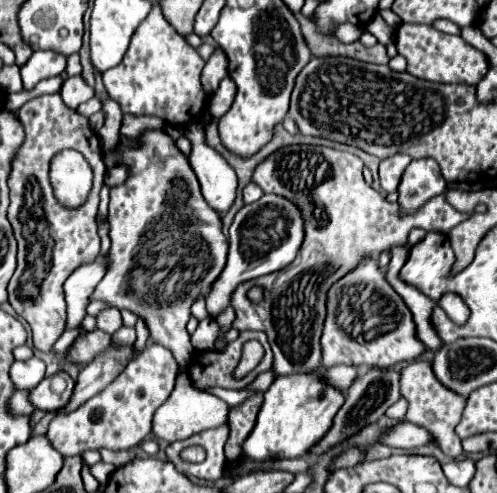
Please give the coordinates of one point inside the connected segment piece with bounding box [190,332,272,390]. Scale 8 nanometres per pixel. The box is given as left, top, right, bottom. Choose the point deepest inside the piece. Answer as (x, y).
(212, 368)

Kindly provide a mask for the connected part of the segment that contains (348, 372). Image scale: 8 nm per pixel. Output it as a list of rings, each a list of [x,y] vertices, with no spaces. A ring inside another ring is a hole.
[[[332,366],[332,368],[324,370],[322,374],[324,374],[324,380],[328,380],[332,386],[346,392],[348,386],[352,384],[352,380],[356,378],[356,368],[354,366]]]

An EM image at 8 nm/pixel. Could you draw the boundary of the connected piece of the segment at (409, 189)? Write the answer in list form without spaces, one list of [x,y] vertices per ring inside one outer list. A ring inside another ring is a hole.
[[[412,160],[404,170],[404,176],[398,186],[398,194],[402,196],[400,206],[404,212],[416,212],[428,198],[444,192],[446,180],[440,176],[440,168],[436,160]]]

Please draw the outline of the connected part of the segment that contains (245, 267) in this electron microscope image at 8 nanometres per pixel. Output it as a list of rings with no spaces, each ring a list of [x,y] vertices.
[[[264,194],[260,200],[246,204],[236,214],[230,226],[230,248],[226,266],[212,284],[212,288],[208,290],[208,294],[204,296],[208,318],[216,318],[230,306],[230,298],[238,288],[238,284],[266,276],[292,264],[302,246],[302,240],[304,240],[304,218],[302,210],[294,202],[278,194],[276,196]]]

